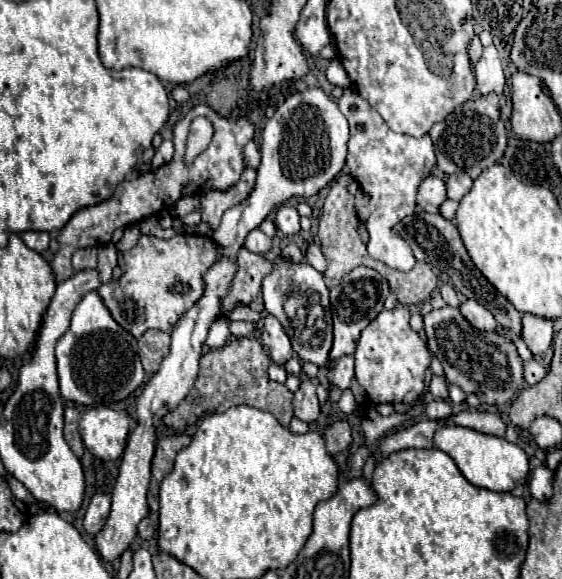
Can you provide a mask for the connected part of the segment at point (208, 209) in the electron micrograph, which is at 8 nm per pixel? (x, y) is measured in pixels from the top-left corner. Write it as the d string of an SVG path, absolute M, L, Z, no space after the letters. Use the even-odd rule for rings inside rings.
M245 168L245 172L241 174L239 182L233 184L227 190L207 190L201 194L201 214L203 214L203 222L207 222L213 230L219 226L219 220L223 216L223 212L235 204L239 204L241 200L245 200L251 192L255 184L255 170L253 168Z

